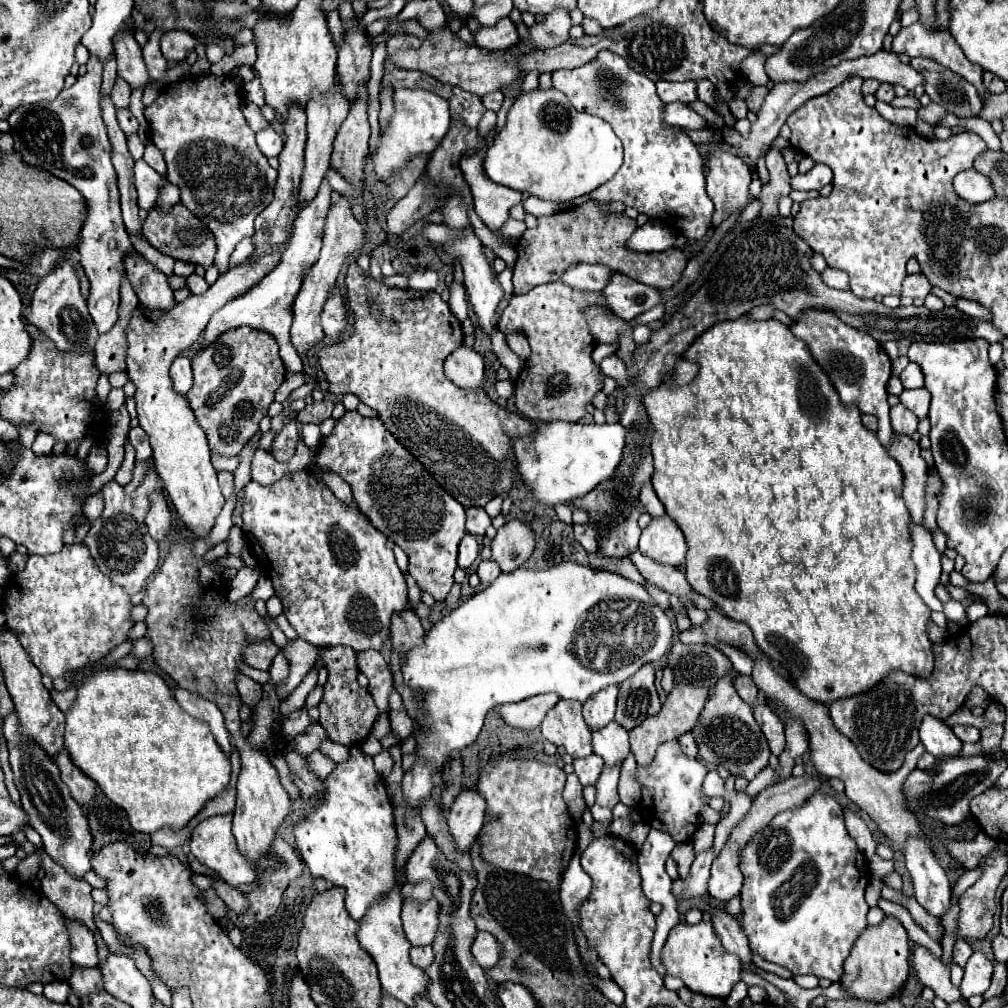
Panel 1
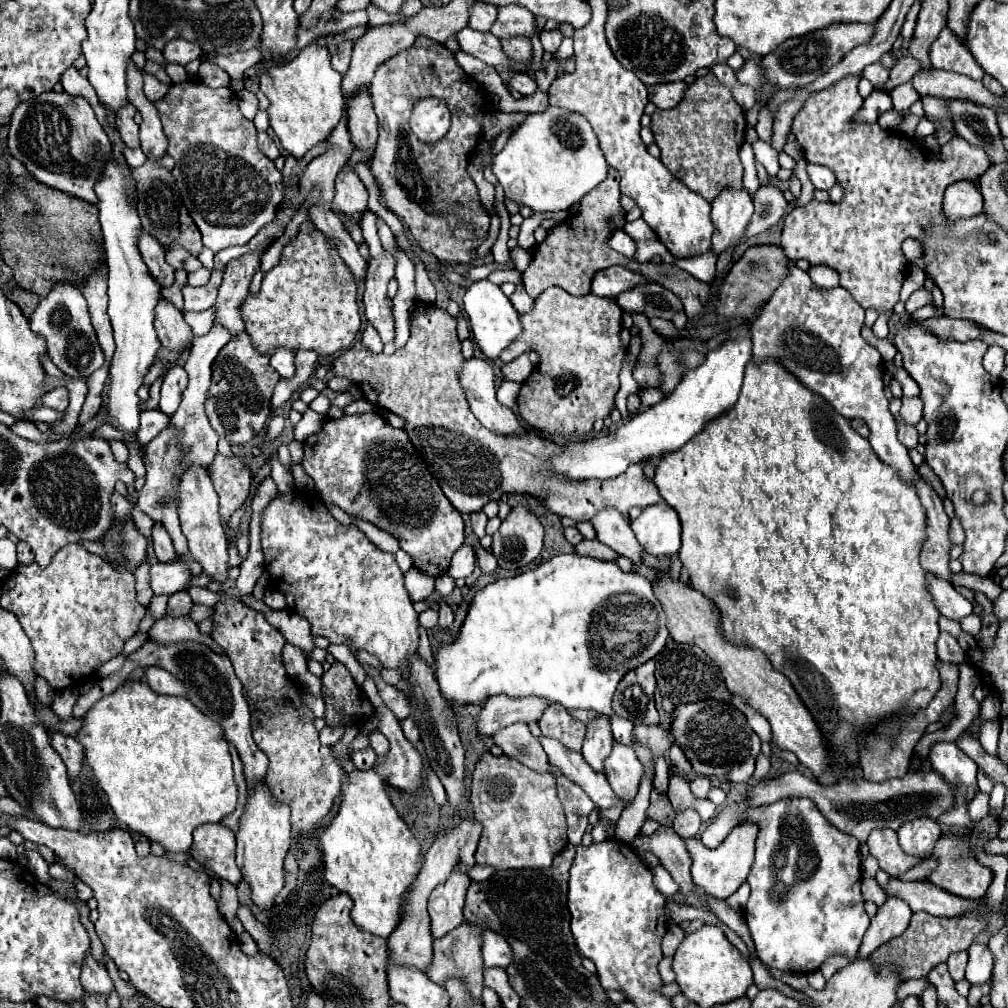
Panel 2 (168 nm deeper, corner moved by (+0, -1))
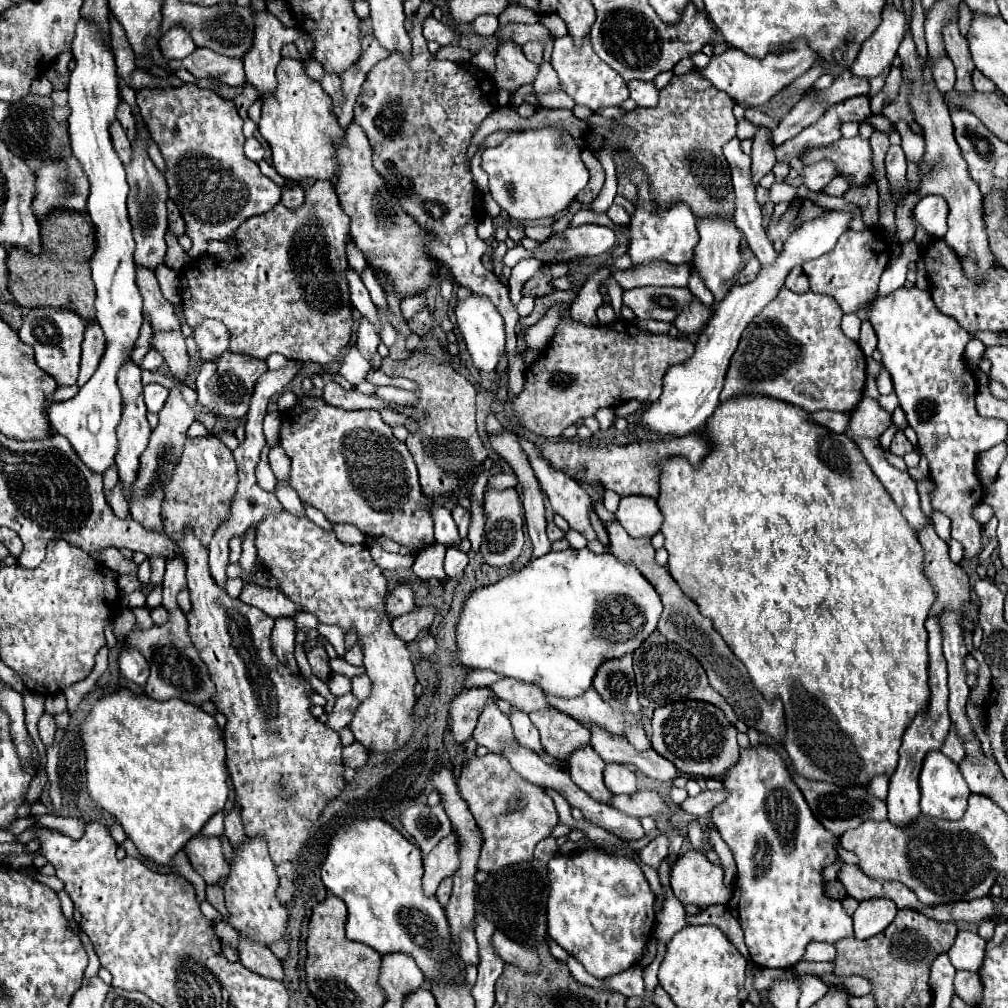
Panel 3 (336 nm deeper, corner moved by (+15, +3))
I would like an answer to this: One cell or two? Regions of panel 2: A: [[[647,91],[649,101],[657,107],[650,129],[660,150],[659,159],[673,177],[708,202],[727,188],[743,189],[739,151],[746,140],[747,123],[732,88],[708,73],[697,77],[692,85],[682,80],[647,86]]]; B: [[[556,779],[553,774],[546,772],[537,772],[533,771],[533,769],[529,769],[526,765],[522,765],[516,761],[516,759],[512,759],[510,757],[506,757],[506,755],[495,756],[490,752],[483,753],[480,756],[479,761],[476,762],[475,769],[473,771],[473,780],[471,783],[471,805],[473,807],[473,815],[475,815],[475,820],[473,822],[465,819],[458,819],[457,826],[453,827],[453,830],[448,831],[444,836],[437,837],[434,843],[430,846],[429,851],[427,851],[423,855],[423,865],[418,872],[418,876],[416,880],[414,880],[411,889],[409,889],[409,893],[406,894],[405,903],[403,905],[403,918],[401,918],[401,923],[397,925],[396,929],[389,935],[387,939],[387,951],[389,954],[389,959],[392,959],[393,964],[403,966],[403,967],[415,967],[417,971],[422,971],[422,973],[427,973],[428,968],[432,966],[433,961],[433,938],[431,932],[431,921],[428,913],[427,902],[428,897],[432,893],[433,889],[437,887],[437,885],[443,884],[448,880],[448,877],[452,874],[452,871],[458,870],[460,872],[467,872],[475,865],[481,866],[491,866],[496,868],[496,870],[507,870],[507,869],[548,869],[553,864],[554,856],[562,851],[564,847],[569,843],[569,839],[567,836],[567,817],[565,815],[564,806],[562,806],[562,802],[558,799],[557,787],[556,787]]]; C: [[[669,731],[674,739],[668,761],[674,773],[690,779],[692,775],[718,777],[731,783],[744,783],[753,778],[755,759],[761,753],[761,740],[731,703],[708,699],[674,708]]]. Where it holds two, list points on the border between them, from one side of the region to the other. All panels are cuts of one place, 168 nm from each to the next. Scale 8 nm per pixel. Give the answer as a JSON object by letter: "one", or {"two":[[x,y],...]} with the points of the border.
{"A":{"two":[[687,85],[682,97],[675,106],[671,108],[657,108]]},"B":{"two":[[475,820],[481,829],[474,853],[474,860],[477,863]]},"C":{"two":[[674,744],[682,751],[694,774]]}}

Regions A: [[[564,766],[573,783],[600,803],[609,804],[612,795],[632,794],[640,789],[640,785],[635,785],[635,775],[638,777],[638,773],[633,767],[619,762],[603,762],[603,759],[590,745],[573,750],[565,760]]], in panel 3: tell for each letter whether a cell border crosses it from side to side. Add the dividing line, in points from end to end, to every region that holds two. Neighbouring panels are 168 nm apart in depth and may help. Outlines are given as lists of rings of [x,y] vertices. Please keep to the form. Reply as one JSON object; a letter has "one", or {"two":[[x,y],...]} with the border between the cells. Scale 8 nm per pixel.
{"A":{"two":[[605,762],[602,771],[603,781],[606,788],[612,794]]}}

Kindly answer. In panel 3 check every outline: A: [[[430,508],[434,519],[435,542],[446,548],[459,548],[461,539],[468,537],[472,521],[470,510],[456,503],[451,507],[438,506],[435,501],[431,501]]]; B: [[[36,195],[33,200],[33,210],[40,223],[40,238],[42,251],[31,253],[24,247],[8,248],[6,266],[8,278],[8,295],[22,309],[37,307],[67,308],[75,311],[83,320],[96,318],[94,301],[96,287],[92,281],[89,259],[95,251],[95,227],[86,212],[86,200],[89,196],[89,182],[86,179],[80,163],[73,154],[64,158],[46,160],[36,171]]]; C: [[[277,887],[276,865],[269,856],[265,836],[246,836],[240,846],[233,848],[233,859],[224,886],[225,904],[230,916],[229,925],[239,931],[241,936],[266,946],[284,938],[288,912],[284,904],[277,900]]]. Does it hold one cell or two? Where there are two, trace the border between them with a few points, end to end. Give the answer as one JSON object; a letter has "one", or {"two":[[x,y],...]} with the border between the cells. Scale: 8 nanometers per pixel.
{"A":{"two":[[451,507],[452,519],[461,538]]},"B":{"two":[[85,212],[57,207],[52,208],[42,217],[38,218]]},"C":"one"}

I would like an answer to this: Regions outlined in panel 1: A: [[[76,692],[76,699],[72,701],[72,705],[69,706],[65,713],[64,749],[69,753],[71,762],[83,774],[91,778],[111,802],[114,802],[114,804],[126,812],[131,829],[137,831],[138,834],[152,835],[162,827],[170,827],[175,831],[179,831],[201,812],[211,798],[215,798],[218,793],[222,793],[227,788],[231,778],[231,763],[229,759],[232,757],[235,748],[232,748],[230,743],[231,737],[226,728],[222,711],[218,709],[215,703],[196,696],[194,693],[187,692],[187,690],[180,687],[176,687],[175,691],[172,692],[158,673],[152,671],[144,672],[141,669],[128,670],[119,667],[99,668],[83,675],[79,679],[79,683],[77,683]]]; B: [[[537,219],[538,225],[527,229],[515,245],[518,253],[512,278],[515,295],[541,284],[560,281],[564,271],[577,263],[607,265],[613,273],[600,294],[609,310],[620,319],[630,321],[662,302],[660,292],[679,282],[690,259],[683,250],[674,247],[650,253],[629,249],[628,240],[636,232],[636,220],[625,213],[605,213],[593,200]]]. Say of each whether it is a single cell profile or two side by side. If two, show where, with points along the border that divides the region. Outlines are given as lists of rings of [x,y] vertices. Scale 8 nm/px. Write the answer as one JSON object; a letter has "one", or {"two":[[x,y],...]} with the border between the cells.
{"A":{"two":[[173,692],[172,695],[177,703],[186,712],[207,725],[214,741],[228,759]]},"B":{"two":[[613,273],[616,271],[624,273],[633,279],[652,285],[660,291]]}}

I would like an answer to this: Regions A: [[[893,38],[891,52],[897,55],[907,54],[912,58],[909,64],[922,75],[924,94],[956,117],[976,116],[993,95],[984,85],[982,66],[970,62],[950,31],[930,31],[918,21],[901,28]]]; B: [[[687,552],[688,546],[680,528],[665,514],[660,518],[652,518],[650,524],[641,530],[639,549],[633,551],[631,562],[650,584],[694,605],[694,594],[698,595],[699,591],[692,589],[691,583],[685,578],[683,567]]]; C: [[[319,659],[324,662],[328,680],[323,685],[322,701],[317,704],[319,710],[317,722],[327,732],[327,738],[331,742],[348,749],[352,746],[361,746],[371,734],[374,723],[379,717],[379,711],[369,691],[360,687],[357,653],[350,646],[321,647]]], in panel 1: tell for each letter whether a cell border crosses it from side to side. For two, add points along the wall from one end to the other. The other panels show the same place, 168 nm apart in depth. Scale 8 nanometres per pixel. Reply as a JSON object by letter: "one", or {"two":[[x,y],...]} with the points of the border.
{"A":{"two":[[912,58],[914,56],[933,58],[963,76],[974,87],[983,104]]},"B":{"two":[[639,548],[642,554],[659,563],[682,569]]},"C":"one"}

